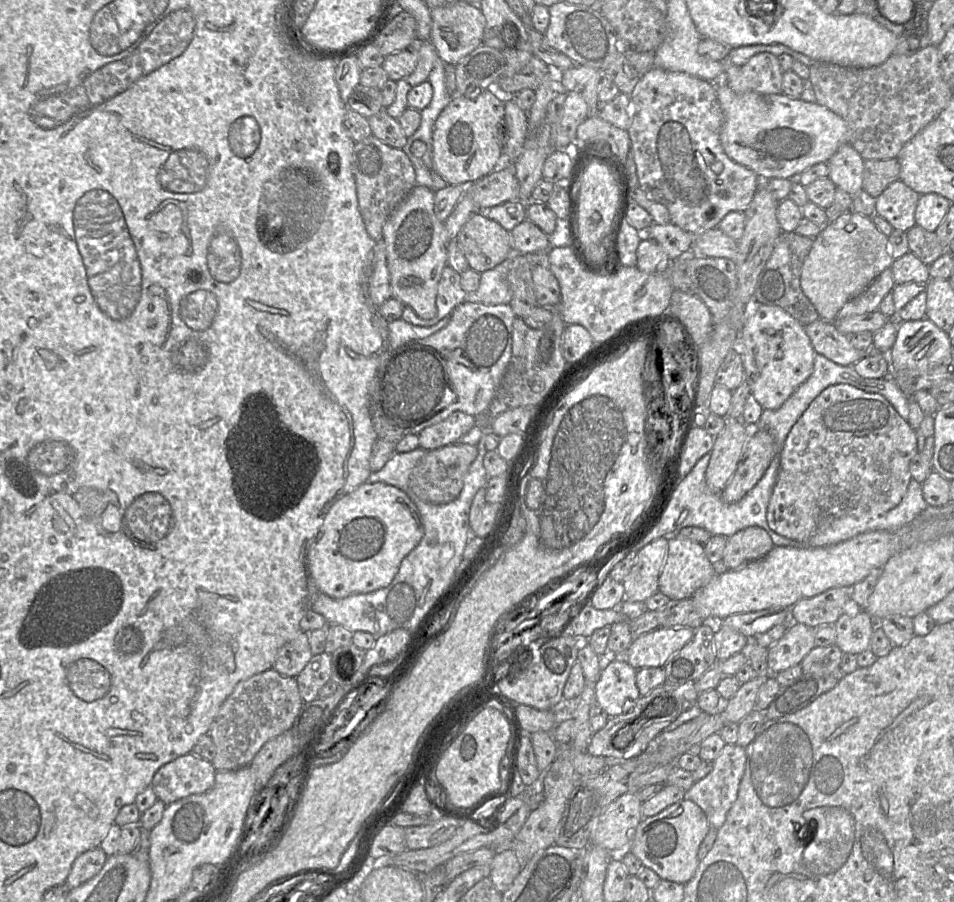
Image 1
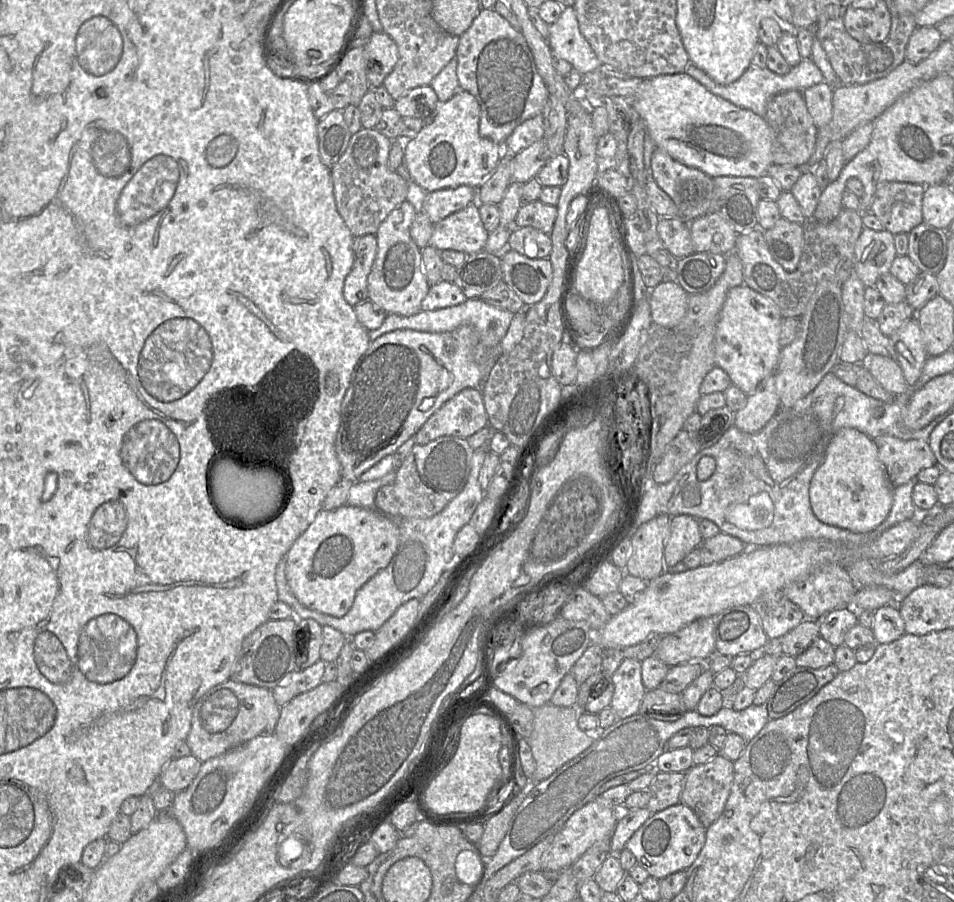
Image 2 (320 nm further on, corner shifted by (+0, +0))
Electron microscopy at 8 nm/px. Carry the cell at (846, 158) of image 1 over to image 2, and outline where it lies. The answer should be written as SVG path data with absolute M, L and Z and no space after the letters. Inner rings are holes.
M822 81L802 92L808 112L817 128L827 125L833 115L832 97L834 88L827 82Z

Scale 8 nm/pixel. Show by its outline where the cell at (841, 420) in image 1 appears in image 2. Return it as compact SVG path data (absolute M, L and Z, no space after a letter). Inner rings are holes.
M881 435L873 441L894 487L917 478L922 469L937 464L935 454L926 440Z

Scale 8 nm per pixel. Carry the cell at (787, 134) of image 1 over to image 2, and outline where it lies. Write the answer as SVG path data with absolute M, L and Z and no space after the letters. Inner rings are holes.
M686 72L644 78L629 100L657 148L712 178L759 178L773 164L774 132L766 120L711 93Z

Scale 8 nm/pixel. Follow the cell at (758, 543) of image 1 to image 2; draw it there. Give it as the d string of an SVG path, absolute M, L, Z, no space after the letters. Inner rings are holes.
M720 531L709 539L703 539L700 548L701 565L710 565L736 556L747 547L738 538Z

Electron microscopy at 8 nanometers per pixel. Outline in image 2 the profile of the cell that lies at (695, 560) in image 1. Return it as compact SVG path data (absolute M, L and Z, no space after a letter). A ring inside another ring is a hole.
M676 515L670 519L669 534L664 547L664 564L670 568L682 561L694 548L699 547L703 537L699 520L690 515Z

